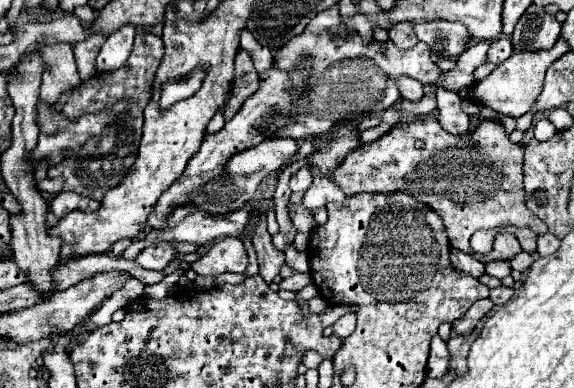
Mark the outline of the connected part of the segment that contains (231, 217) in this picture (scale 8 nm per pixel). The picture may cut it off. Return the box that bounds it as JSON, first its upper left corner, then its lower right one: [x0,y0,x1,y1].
[121,200,255,260]

